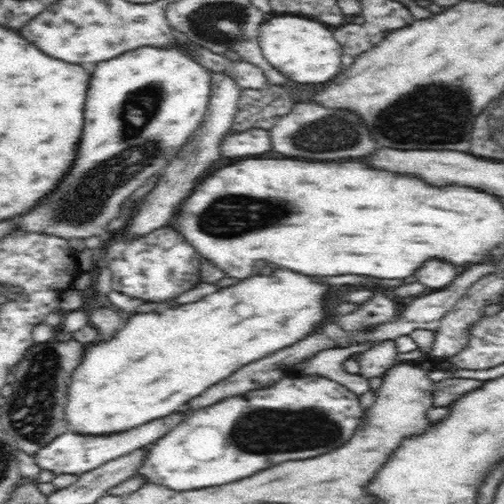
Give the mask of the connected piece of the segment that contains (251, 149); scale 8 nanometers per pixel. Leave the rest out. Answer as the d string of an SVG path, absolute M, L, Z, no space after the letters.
M252 127L241 131L230 130L221 138L222 156L258 156L271 150L266 129Z

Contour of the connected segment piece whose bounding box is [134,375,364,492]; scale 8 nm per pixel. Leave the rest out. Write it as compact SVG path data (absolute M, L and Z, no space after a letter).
M318 375L284 377L262 390L250 390L212 406L193 410L184 422L177 424L153 445L147 446L134 475L141 476L143 482L165 486L176 492L236 482L274 464L320 456L342 446L352 438L353 430L360 426L362 417L358 398L345 386Z

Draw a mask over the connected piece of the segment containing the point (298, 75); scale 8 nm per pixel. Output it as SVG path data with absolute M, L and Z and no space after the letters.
M293 14L276 15L260 24L258 41L264 59L269 62L272 68L276 68L280 74L288 78L290 82L321 84L326 80L330 80L330 78L334 78L340 72L340 66L342 66L342 62L340 62L342 60L341 45L334 39L332 34L333 28L314 19Z

